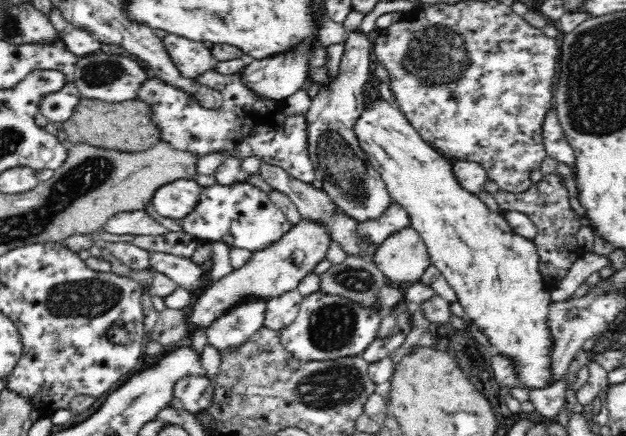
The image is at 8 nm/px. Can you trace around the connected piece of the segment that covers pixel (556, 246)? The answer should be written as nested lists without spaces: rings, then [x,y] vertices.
[[[557,172],[547,174],[538,183],[533,183],[529,190],[522,193],[510,193],[499,189],[494,198],[500,208],[505,210],[516,210],[526,214],[537,228],[537,235],[532,240],[536,245],[538,261],[540,261],[540,274],[544,282],[556,284],[566,276],[570,266],[583,256],[584,251],[578,245],[576,232],[582,224],[578,215],[570,205],[570,194],[564,186],[564,178]]]

